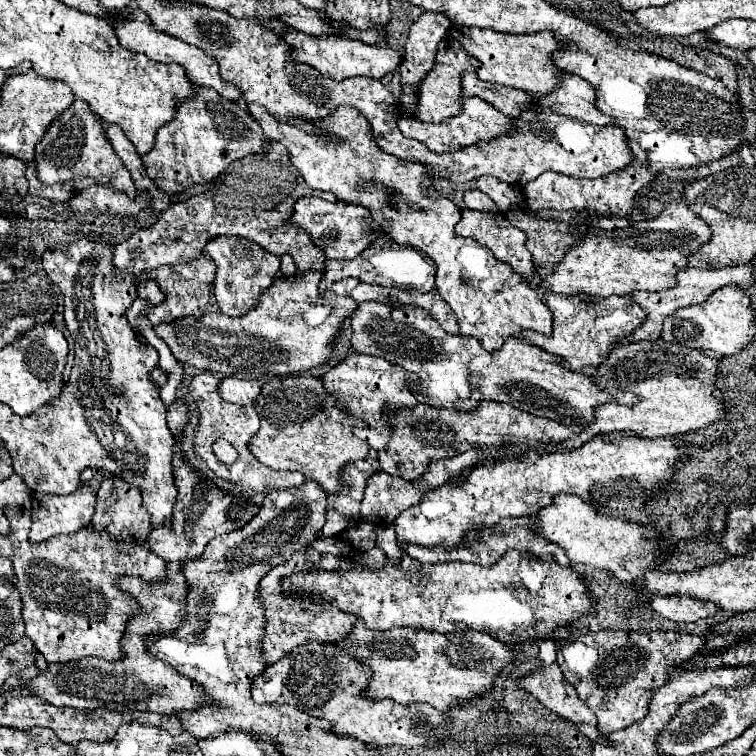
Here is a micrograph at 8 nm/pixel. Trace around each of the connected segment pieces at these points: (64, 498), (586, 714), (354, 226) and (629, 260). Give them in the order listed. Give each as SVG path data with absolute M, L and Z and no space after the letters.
M81 485L77 491L69 495L53 495L53 493L35 493L31 503L31 531L29 541L41 543L45 539L57 537L57 535L71 535L89 525L95 505L95 491L91 491L87 485Z
M557 663L533 671L529 677L523 677L519 685L527 689L531 695L535 695L541 705L577 725L577 729L593 743L607 741L607 737L597 729L595 713L577 697L575 689L563 679Z
M299 197L289 223L307 231L313 243L323 249L325 257L329 259L353 259L363 253L375 239L385 235L385 231L373 221L371 213L365 207L345 201L329 203L321 197Z
M671 201L661 215L633 223L629 229L591 229L557 265L557 271L541 281L541 287L559 295L585 293L591 297L631 295L635 291L663 291L677 285L677 273L689 257L711 241L705 219L695 215L683 201Z

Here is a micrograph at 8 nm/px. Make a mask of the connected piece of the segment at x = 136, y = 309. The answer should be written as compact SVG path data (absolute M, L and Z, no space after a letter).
M136 298L135 304L125 313L129 324L133 329L137 329L138 321L139 321L139 314L143 309L146 309L147 301L143 301L142 299Z

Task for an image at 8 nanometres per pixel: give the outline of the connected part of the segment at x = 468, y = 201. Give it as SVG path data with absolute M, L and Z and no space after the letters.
M467 191L463 197L465 209L477 209L477 211L499 211L497 205L493 205L493 201L489 201L489 197L485 197L485 193L481 191Z

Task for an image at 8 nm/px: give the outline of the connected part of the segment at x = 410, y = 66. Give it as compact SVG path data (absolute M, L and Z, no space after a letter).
M425 11L419 21L411 27L411 33L409 33L409 39L405 43L405 61L403 65L399 67L399 73L401 73L401 107L405 113L415 113L415 107L417 107L417 93L419 93L419 85L421 81L429 75L429 71L435 67L435 53L437 53L437 45L439 41L445 37L445 33L449 31L451 23L445 15L441 13L429 13Z

